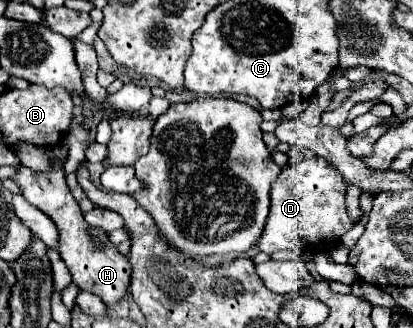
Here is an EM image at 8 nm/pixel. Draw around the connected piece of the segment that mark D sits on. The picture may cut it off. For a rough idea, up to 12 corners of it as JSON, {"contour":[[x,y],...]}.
{"contour":[[324,158],[284,166],[258,250],[322,252],[354,226]]}

